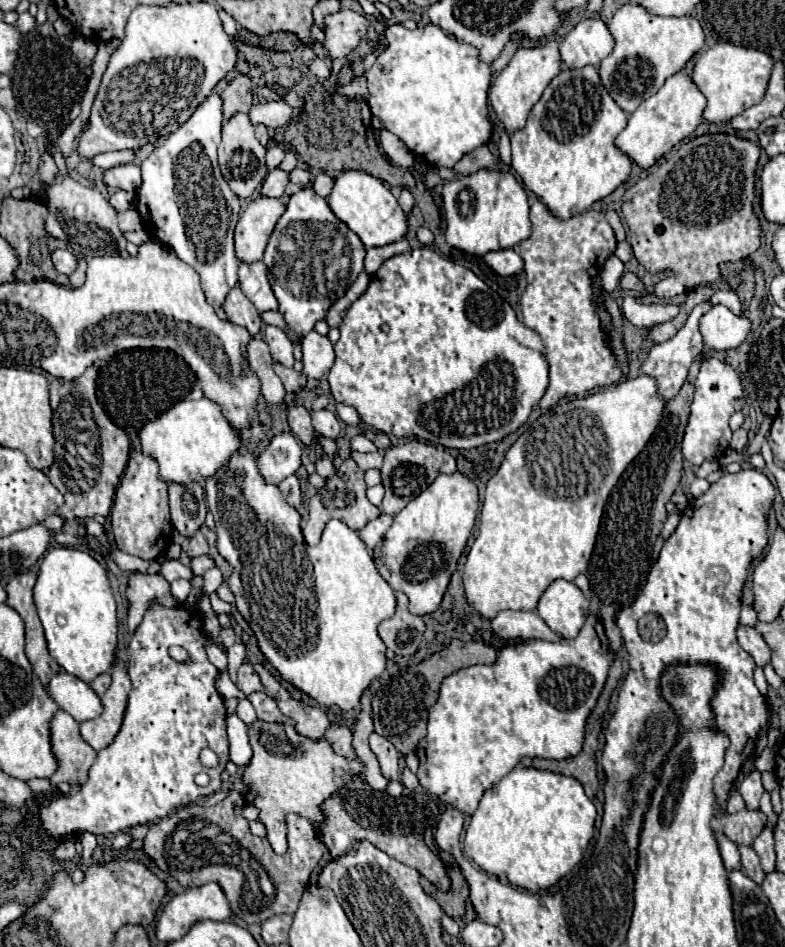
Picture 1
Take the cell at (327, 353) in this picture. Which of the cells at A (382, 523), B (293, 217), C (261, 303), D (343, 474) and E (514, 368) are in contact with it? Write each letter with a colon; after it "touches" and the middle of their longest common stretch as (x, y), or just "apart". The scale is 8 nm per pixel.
A: apart
B: touches (306, 333)
C: apart
D: apart
E: touches (333, 360)

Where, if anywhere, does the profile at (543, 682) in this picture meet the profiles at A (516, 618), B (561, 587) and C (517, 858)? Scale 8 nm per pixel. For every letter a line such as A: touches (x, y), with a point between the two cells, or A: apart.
A: touches (537, 639)
B: touches (579, 630)
C: touches (491, 787)

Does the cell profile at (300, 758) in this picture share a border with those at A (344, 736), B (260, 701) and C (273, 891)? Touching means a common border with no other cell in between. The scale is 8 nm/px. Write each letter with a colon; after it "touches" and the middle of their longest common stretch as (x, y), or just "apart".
A: touches (338, 753)
B: touches (272, 721)
C: touches (286, 832)

